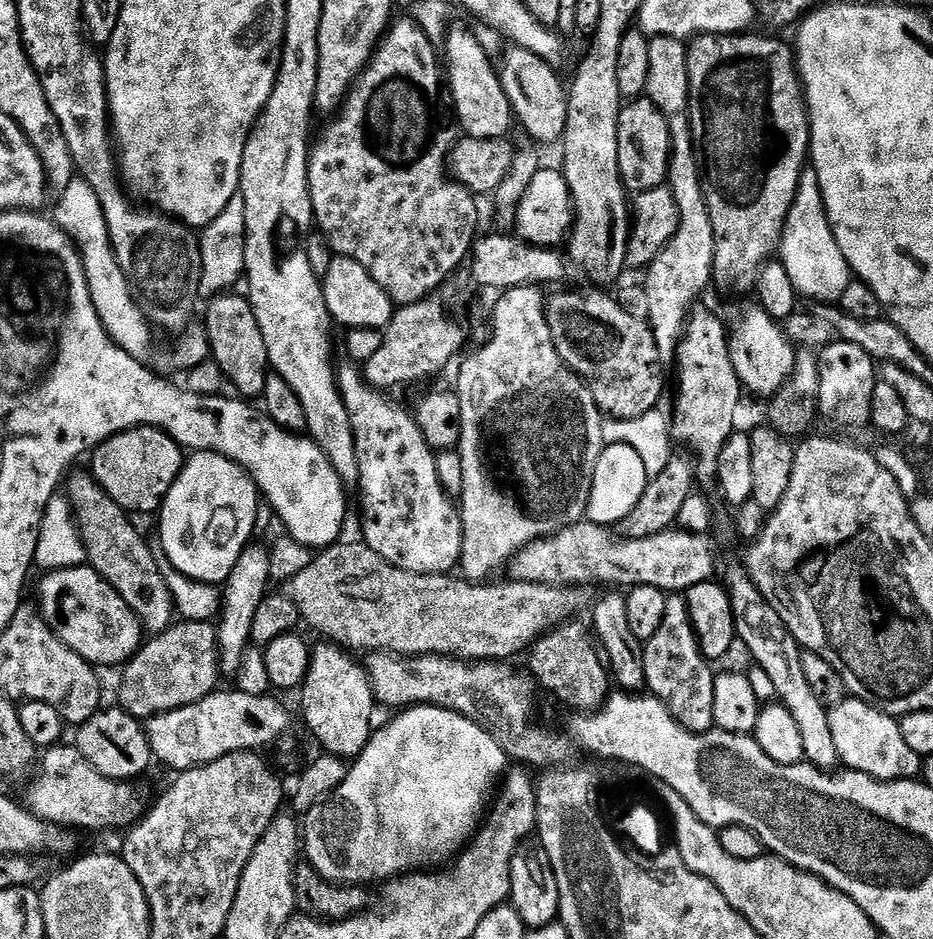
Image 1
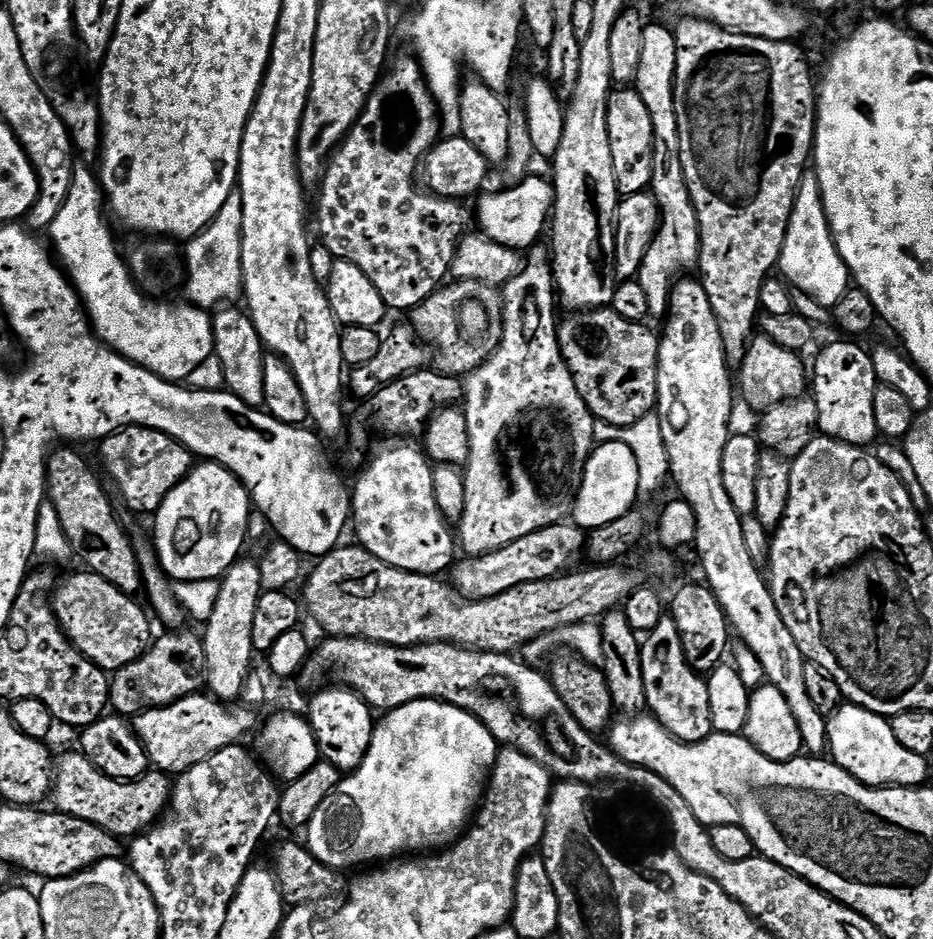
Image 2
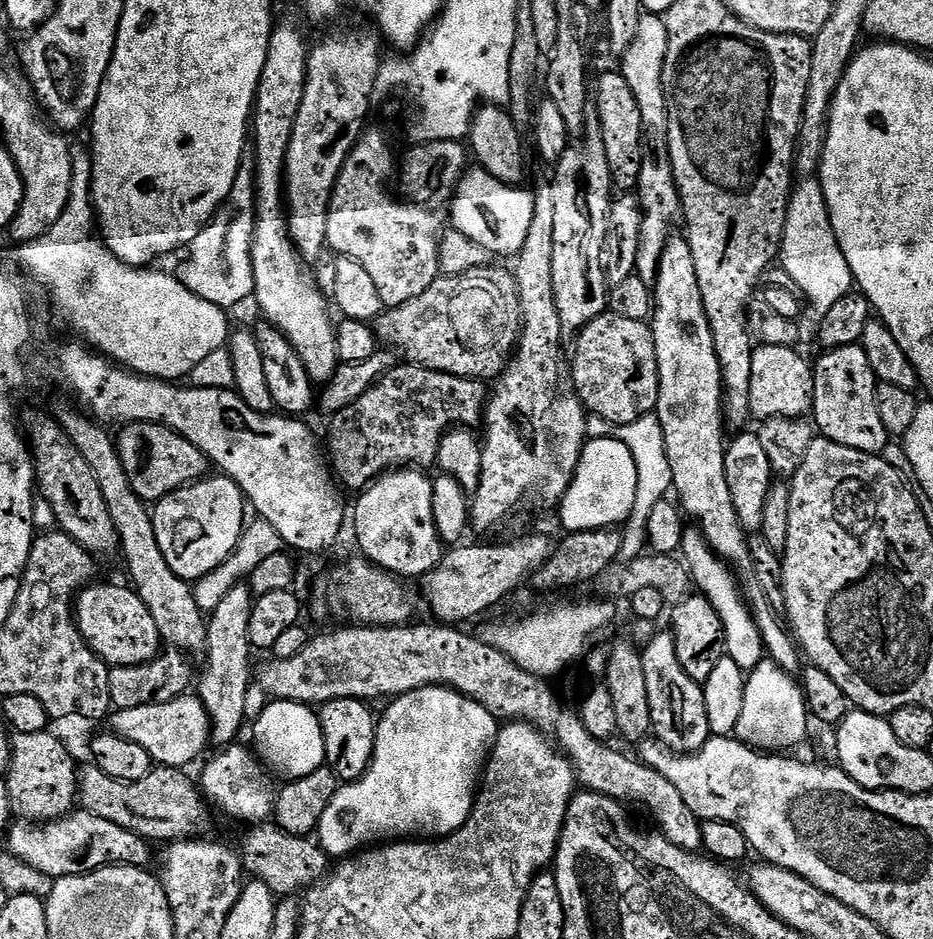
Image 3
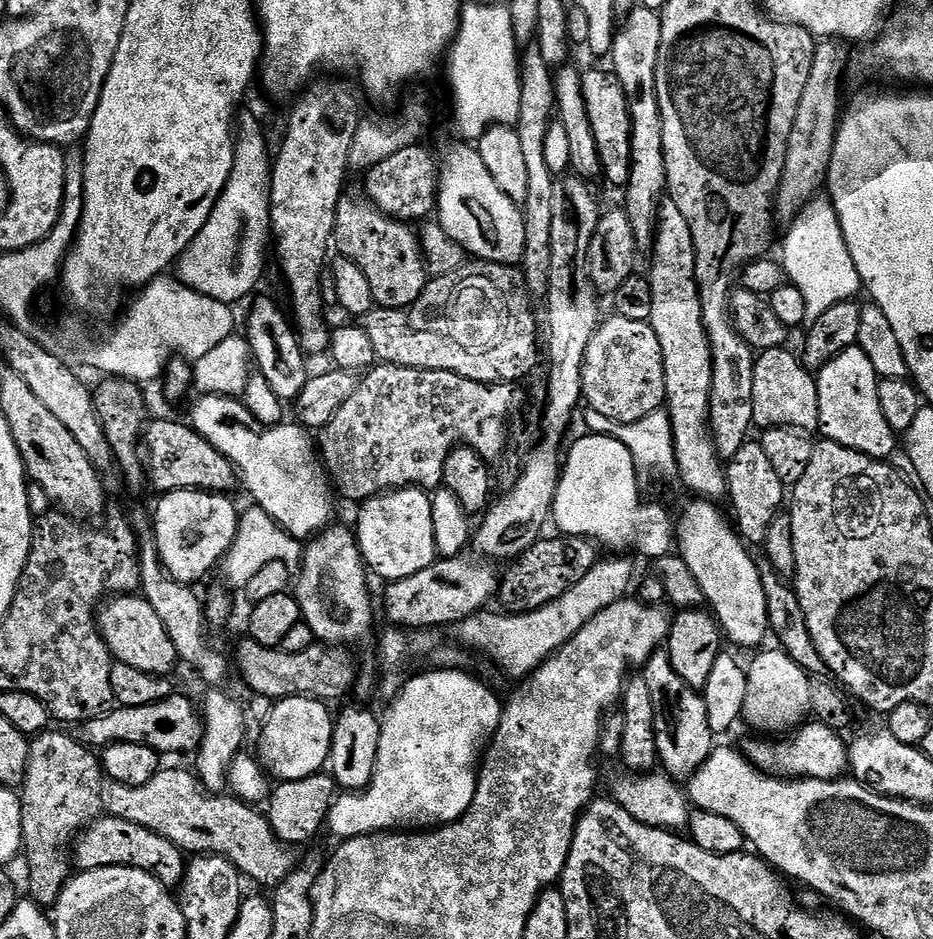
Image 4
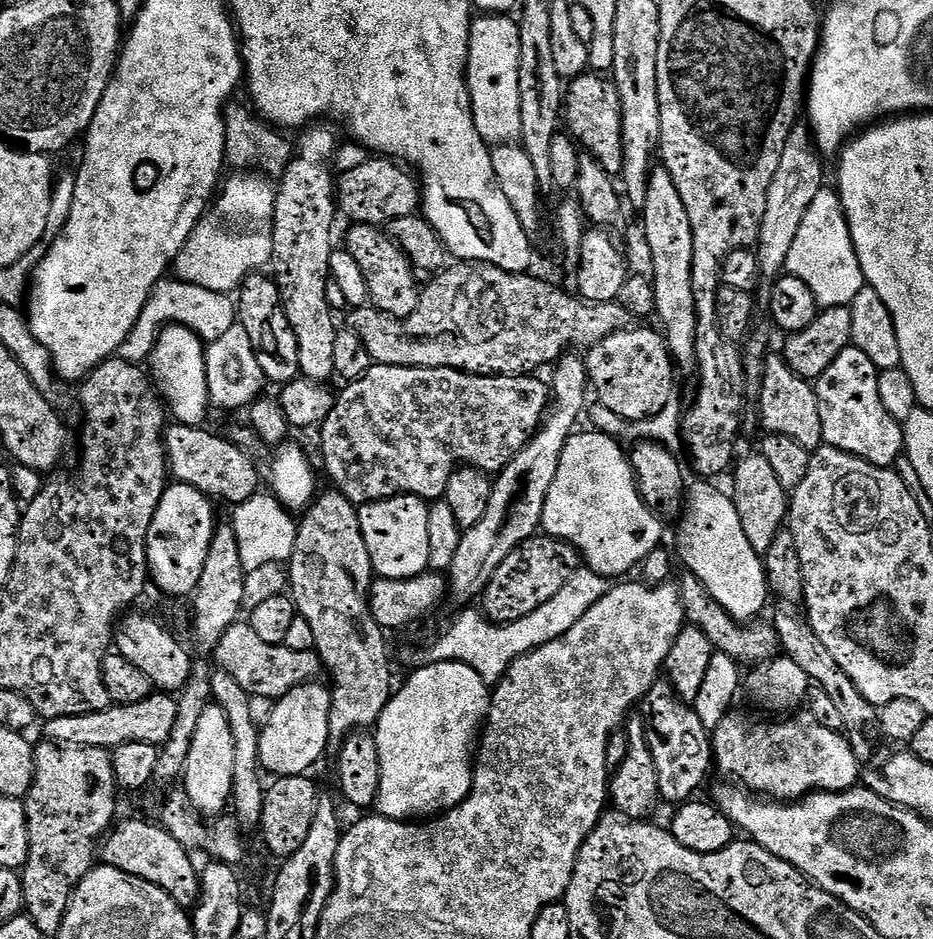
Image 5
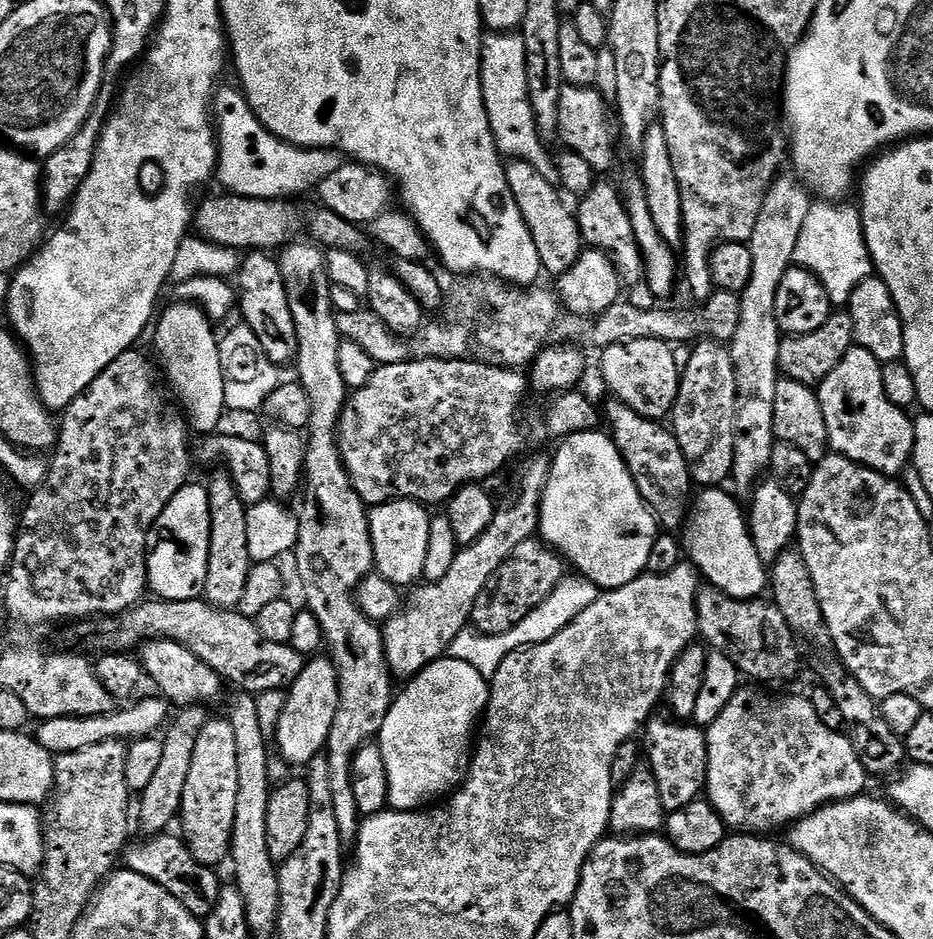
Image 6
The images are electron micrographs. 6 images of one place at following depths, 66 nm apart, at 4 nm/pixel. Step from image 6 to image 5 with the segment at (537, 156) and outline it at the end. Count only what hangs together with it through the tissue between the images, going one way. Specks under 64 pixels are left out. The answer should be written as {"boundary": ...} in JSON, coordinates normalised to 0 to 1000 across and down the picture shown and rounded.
{"boundary":[[[544,15],[507,20],[502,54],[502,95],[512,143],[524,155],[552,153],[559,143],[559,104],[555,104],[557,27]]]}

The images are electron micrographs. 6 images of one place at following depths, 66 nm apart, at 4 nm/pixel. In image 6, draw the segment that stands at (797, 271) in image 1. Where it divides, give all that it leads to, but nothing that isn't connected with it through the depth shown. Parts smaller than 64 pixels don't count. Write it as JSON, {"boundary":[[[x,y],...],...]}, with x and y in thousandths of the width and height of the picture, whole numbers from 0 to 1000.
{"boundary":[[[875,215],[864,230],[860,249],[855,251],[851,278],[856,284],[874,290],[887,307],[893,325],[908,325],[915,309],[930,294],[936,293],[935,273],[928,262],[926,235],[916,220],[908,222],[905,215]]]}

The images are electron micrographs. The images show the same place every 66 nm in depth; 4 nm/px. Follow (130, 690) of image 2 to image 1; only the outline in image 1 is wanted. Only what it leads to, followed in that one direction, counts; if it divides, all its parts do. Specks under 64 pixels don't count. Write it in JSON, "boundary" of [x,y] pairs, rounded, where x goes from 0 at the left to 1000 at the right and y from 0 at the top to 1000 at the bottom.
{"boundary":[[[198,660],[185,662],[181,669],[168,672],[164,682],[155,681],[141,702],[132,708],[129,720],[129,734],[124,741],[128,753],[138,758],[145,767],[158,769],[162,763],[178,760],[182,756],[191,756],[195,752],[204,752],[217,743],[226,741],[233,736],[236,714],[236,689],[232,684],[233,666],[222,660]]]}

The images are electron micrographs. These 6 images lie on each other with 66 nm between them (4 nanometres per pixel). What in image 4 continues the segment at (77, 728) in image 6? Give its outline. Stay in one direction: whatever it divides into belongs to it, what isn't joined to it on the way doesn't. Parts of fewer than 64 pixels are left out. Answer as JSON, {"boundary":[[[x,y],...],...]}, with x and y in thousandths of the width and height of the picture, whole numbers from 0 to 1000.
{"boundary":[[[197,739],[179,741],[174,748],[161,752],[128,752],[100,767],[92,767],[84,775],[84,787],[87,792],[99,799],[110,799],[118,792],[144,790],[148,794],[161,794],[166,801],[209,802],[219,784],[219,769],[211,751]]]}

